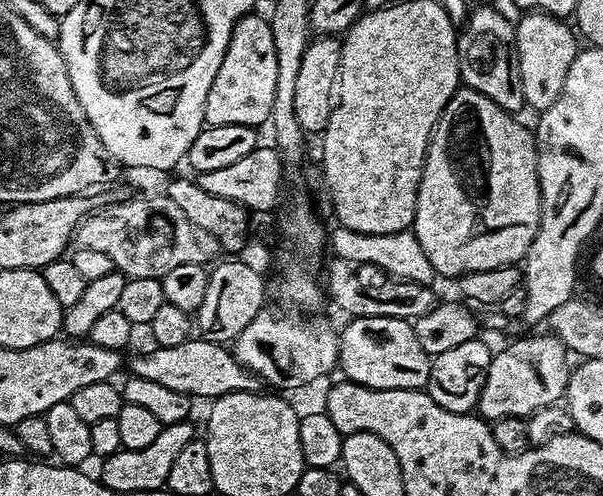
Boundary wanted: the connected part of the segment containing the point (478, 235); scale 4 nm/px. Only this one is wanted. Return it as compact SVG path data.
M461 86L446 102L442 114L438 118L436 128L428 139L428 153L424 159L424 173L420 179L420 189L416 199L416 216L412 219L411 231L416 233L418 246L422 246L422 254L430 262L433 273L437 277L453 276L459 278L467 272L478 270L494 270L495 268L511 268L519 265L528 255L528 248L534 242L534 234L540 225L540 183L538 182L538 162L536 161L536 138L519 124L517 117L511 112L502 110L490 98L478 94L474 89Z

